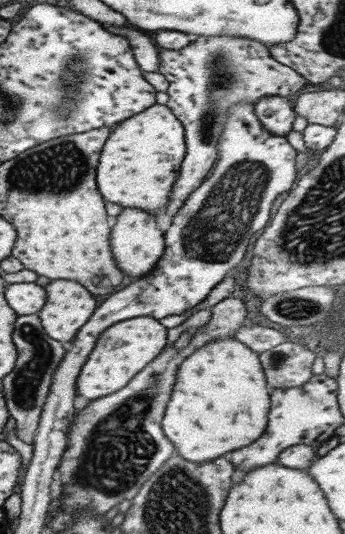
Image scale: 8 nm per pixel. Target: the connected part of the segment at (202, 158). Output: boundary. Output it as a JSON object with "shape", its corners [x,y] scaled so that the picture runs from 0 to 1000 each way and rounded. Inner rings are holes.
{"shape":[[[571,69],[565,77],[522,92],[458,92],[452,135],[487,152],[481,200],[533,238],[536,287],[522,331],[499,346],[475,410],[458,410],[464,429],[493,421],[493,410],[528,388],[533,375],[586,343],[597,324],[626,301],[632,257],[655,234],[655,212],[684,193],[733,197],[754,182],[812,178],[829,182],[875,167],[890,152],[838,125],[783,107],[774,86],[748,84],[701,69]]]}

